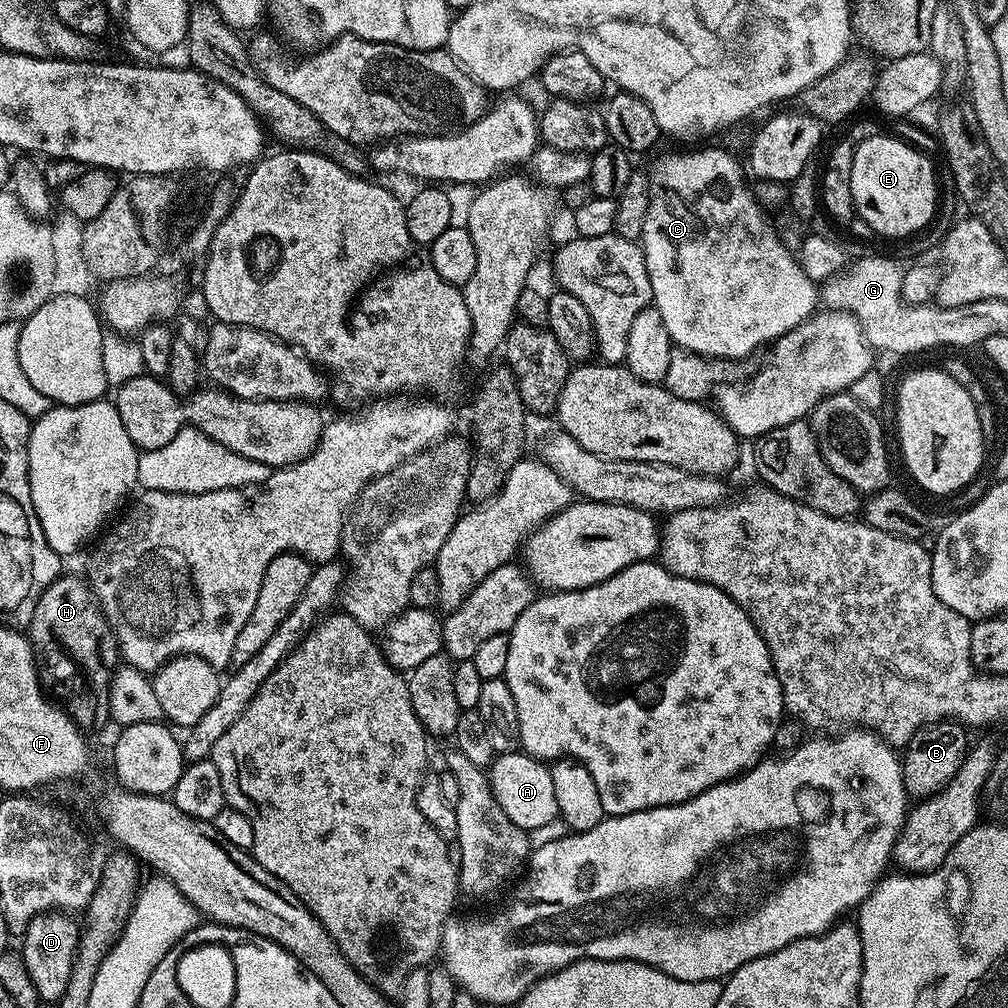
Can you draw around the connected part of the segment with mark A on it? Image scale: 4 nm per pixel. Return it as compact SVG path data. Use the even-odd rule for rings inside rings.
M523 750L501 752L493 759L490 765L490 785L498 806L502 806L502 810L506 810L510 822L514 822L519 828L531 830L538 826L546 826L546 822L554 822L560 815L558 801L554 798L554 778L551 767L547 763L537 760L535 756L529 756Z

